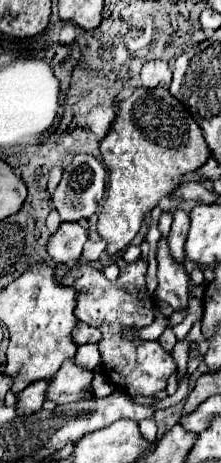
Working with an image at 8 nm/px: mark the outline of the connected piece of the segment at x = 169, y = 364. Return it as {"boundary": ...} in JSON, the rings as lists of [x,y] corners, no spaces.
{"boundary":[[[119,258],[117,264],[121,268],[117,282],[109,282],[103,272],[91,266],[73,268],[59,282],[77,290],[77,320],[99,328],[103,334],[99,340],[103,374],[123,392],[131,392],[131,396],[153,396],[155,392],[167,388],[167,380],[171,374],[177,372],[177,364],[173,356],[161,348],[159,342],[141,342],[127,336],[129,330],[139,330],[153,322],[153,302],[145,288],[147,262],[143,258],[135,262],[125,262]]]}

